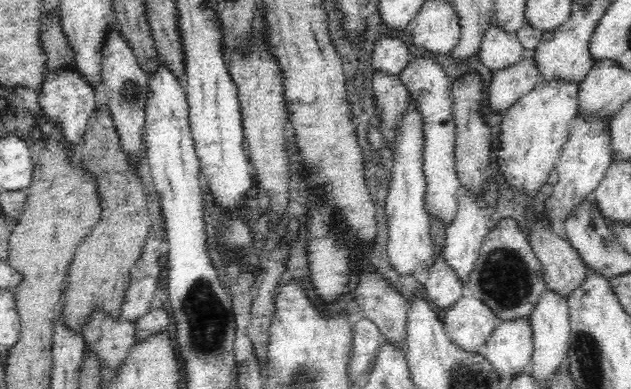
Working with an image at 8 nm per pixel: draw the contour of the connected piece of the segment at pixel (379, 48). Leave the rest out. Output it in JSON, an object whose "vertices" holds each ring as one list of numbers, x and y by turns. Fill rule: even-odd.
{"vertices":[[383,32,375,40,373,50,373,70,381,69,387,73,399,73,412,60,410,44,405,44,399,34]]}

